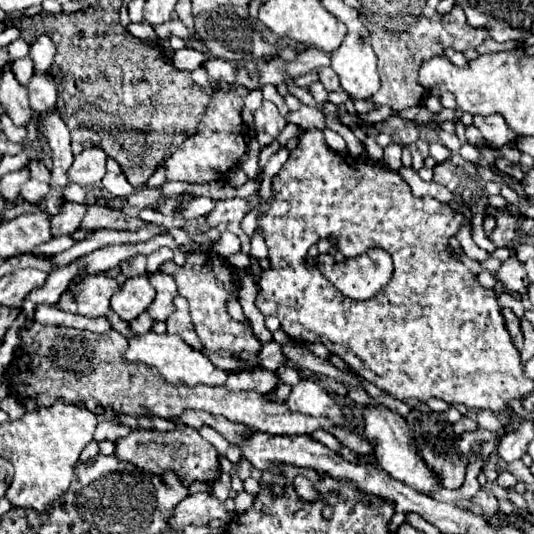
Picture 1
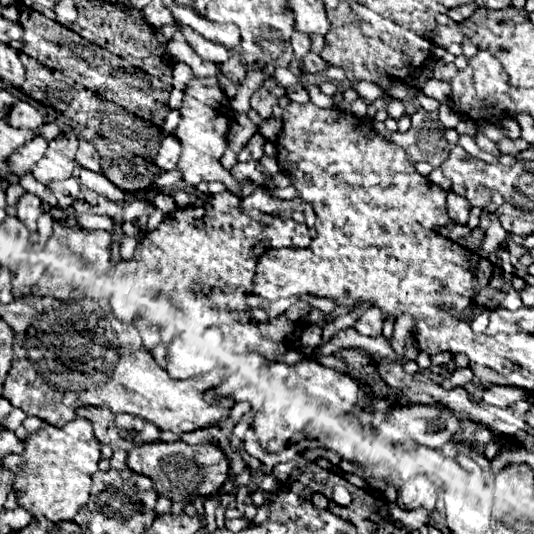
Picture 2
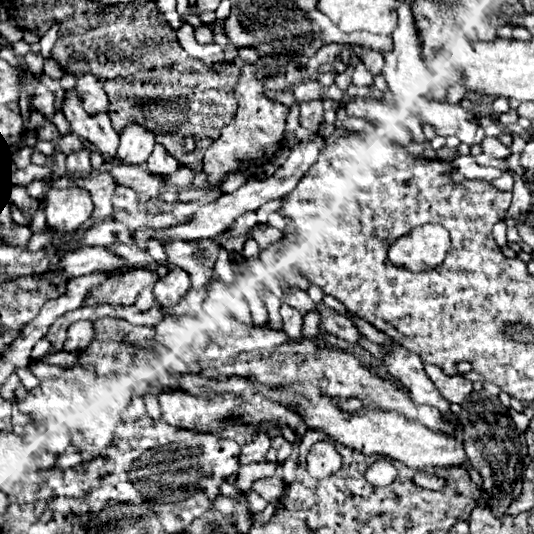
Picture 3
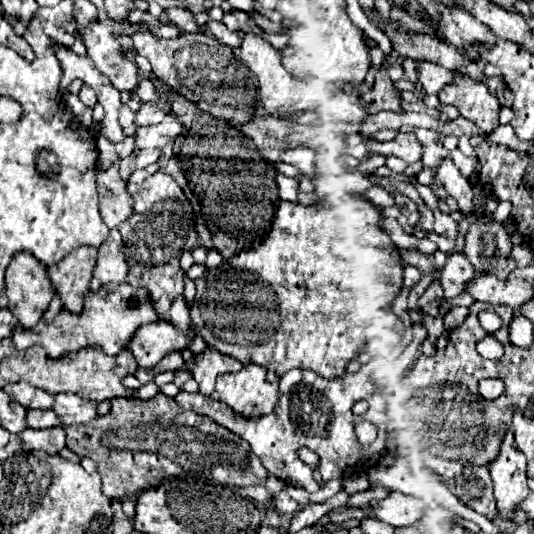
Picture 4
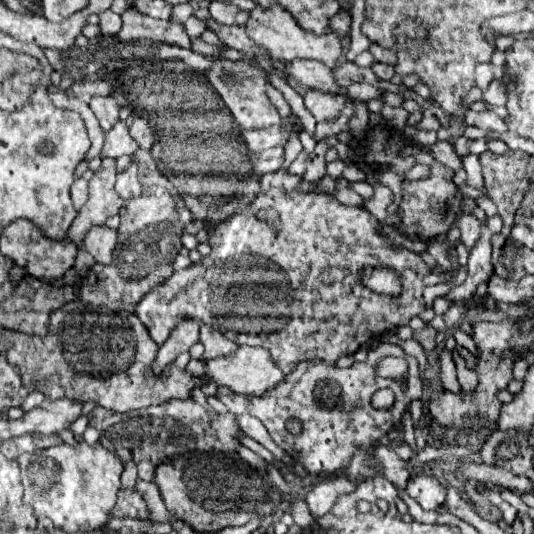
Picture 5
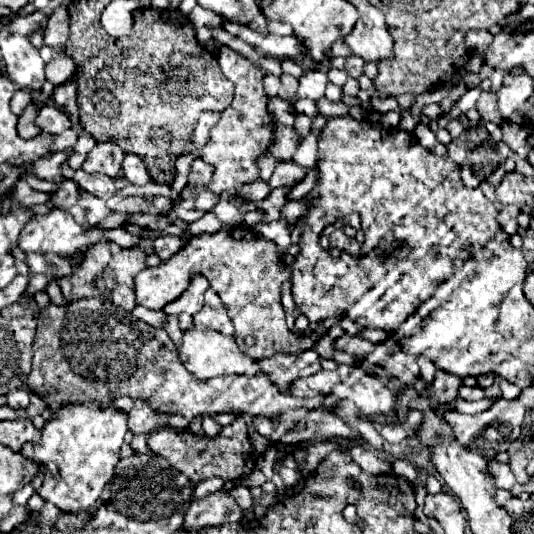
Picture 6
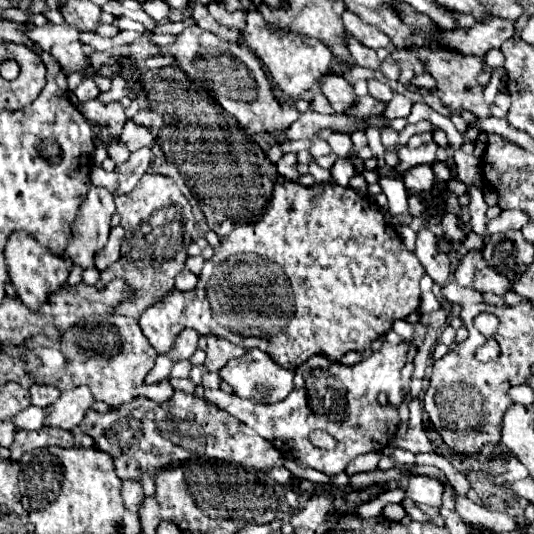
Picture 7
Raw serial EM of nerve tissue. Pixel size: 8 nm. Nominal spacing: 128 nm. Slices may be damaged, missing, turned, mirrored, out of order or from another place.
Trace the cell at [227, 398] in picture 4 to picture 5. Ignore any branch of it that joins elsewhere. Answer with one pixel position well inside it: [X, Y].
[251, 371]

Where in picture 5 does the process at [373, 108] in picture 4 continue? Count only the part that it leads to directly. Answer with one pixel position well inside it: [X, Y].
[340, 123]

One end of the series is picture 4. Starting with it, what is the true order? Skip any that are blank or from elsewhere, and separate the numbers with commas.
4, 7, 5, 2, 6, 1, 3

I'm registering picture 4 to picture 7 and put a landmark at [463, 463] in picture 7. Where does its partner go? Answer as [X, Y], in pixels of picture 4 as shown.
[439, 471]

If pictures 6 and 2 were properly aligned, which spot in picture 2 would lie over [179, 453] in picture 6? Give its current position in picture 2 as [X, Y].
[155, 456]

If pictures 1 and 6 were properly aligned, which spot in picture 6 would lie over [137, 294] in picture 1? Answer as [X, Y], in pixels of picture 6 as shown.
[162, 281]

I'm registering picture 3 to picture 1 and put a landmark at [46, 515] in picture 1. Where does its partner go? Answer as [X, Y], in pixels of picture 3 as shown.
[92, 484]

